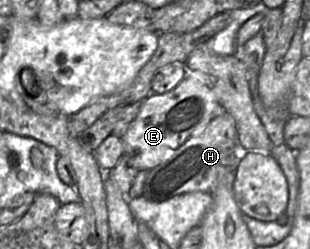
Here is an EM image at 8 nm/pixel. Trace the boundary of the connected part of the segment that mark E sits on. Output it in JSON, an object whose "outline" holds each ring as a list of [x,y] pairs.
{"outline":[[[185,73],[183,80],[164,94],[150,93],[136,118],[121,137],[124,154],[129,155],[139,170],[151,170],[164,162],[190,136],[205,127],[217,114],[220,104],[201,76]]]}

